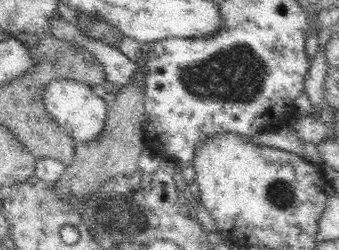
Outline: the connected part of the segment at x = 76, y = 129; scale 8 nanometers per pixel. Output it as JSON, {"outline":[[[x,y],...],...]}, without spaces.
{"outline":[[[55,79],[51,81],[42,94],[46,111],[73,137],[75,142],[93,140],[103,128],[108,113],[108,103],[93,93],[91,87],[84,82],[71,79]]]}

